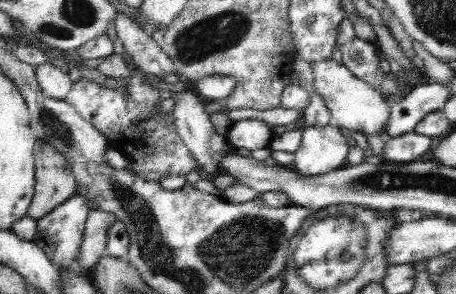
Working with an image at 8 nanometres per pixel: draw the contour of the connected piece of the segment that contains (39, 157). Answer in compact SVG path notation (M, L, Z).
M38 139L34 147L35 194L28 208L28 217L40 219L60 203L75 195L76 176L66 157L46 141Z

